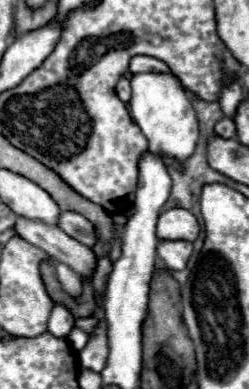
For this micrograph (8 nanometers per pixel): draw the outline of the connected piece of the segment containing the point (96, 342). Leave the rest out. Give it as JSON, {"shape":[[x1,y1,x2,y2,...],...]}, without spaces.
{"shape":[[95,310,95,316,99,318,99,326,95,334,89,336,87,346,79,352,79,366,101,372,107,362,107,338,103,336,103,310]]}

